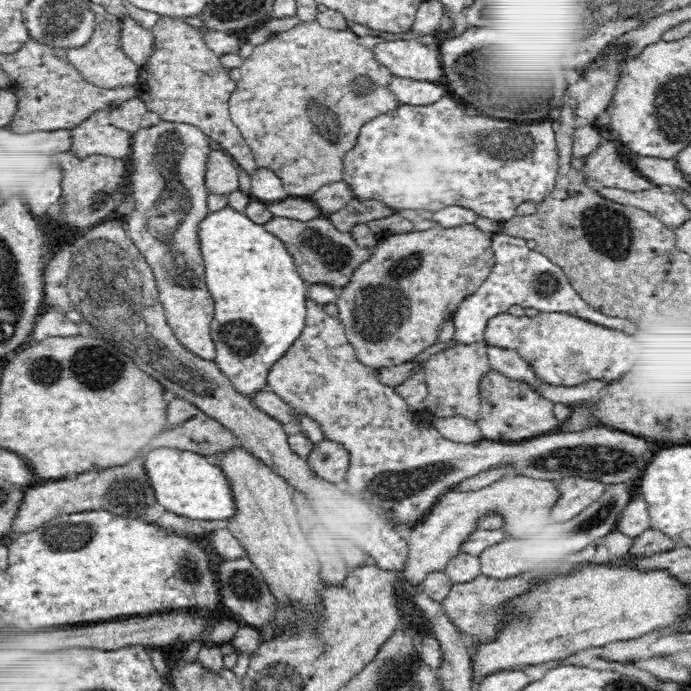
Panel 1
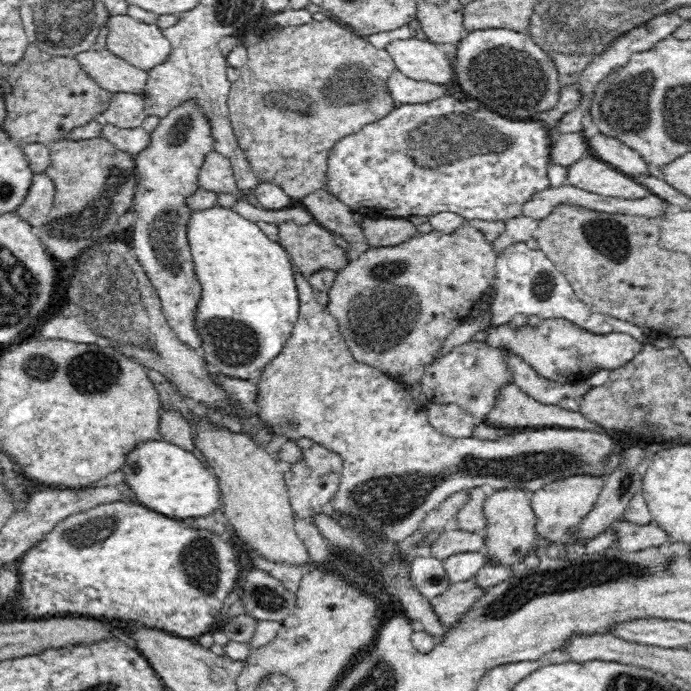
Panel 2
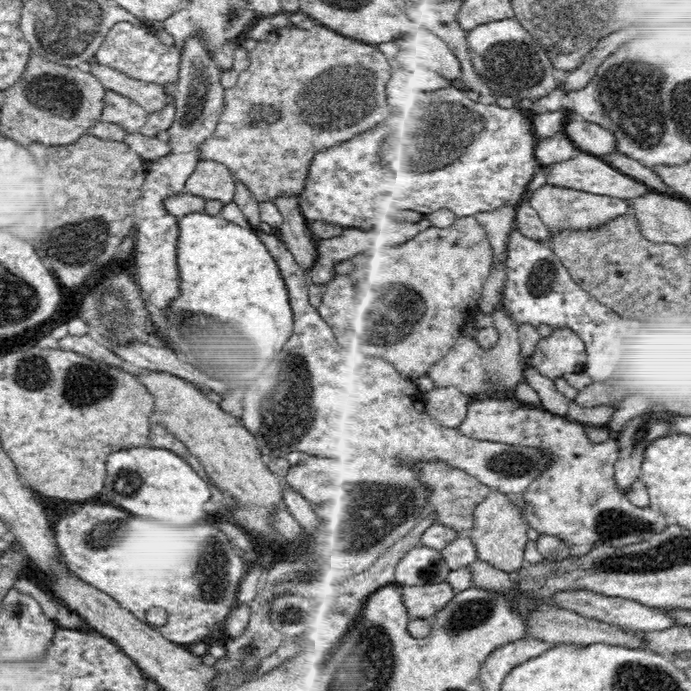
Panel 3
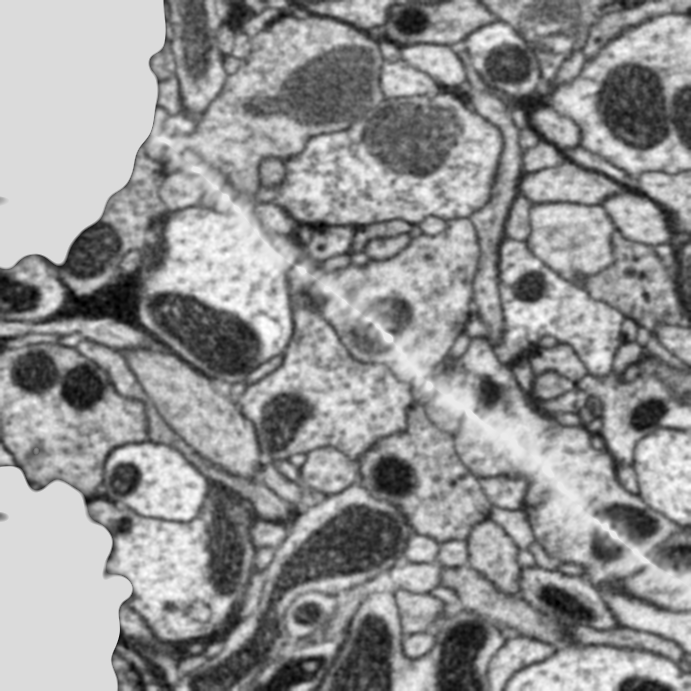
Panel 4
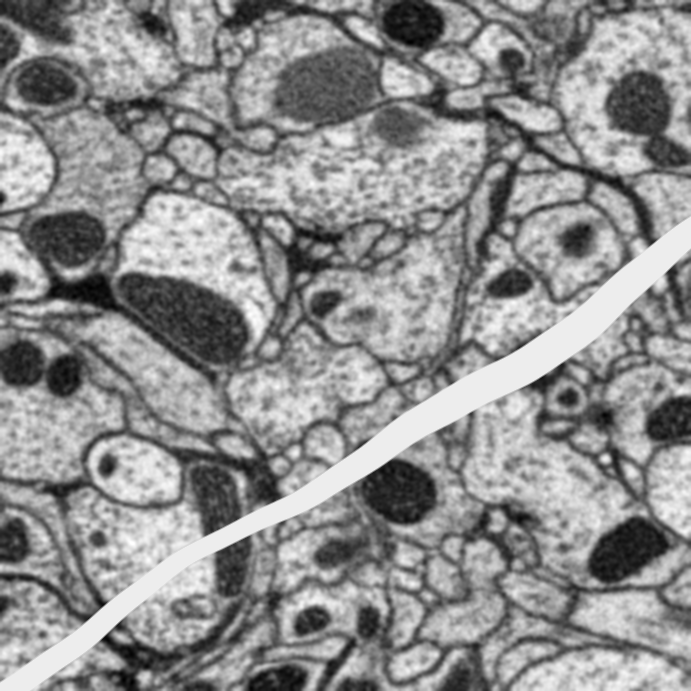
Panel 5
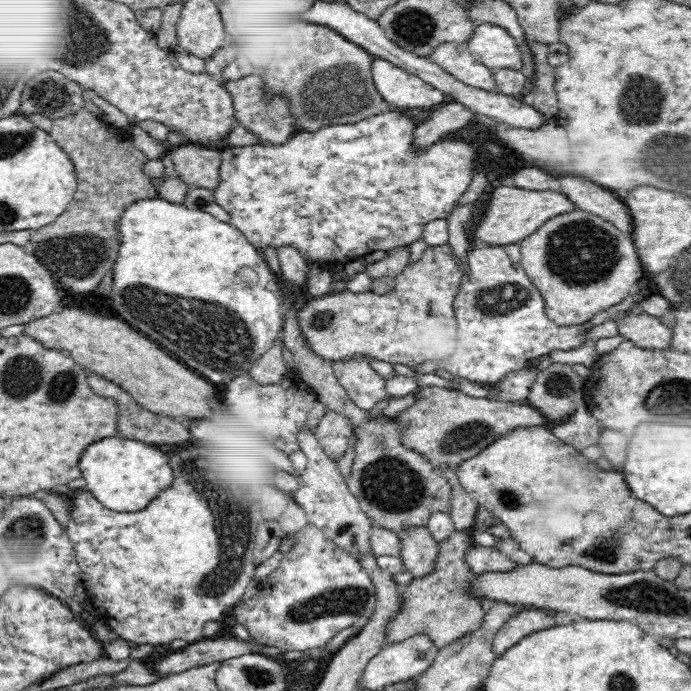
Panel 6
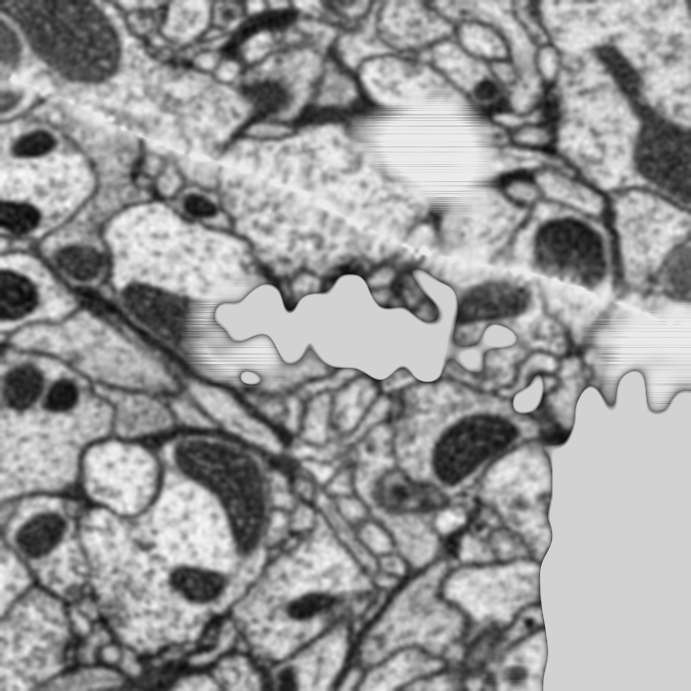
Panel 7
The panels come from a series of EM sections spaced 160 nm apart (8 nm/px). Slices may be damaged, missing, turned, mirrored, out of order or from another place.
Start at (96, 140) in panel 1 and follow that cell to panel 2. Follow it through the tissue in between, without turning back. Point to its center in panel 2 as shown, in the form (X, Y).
(131, 140)

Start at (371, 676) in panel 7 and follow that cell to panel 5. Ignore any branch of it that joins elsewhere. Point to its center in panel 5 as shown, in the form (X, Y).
(422, 659)

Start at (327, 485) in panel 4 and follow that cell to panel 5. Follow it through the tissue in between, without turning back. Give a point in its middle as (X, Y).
(325, 442)

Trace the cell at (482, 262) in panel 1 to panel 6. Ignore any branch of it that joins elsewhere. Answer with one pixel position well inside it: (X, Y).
(416, 323)

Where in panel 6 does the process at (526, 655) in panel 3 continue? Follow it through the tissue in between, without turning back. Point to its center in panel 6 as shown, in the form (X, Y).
(530, 620)

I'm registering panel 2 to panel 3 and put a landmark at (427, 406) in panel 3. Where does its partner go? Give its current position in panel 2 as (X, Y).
(426, 414)

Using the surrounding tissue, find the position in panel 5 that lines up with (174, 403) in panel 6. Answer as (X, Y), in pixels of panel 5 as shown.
(169, 396)

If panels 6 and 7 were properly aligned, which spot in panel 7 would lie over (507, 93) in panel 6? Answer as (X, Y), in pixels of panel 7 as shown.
(499, 90)

